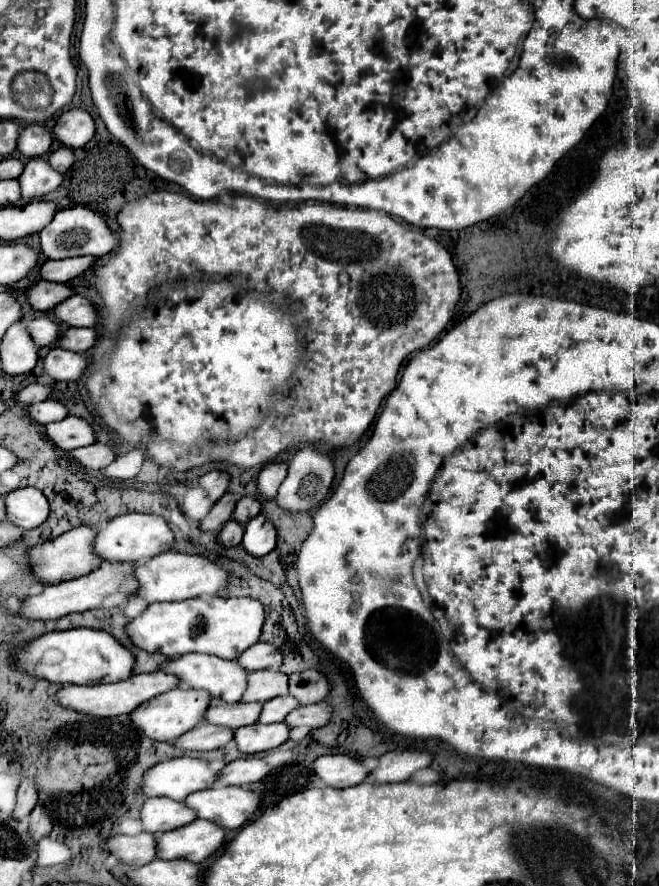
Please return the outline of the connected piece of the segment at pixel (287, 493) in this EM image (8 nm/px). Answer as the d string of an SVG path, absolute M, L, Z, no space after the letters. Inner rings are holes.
M305 444L291 456L287 478L283 480L275 500L285 510L309 512L311 508L317 508L323 502L323 498L327 496L327 492L331 488L333 476L335 476L335 468L333 468L333 462L331 462L329 454L321 448L311 448L311 444Z

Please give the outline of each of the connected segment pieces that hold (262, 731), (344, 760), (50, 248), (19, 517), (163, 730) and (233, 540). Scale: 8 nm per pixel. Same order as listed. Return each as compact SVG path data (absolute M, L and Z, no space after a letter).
M285 722L279 724L253 724L247 728L235 730L235 742L237 748L245 754L259 754L273 750L289 740L291 726Z
M329 754L321 756L313 764L317 776L333 788L347 788L363 782L367 778L369 768L363 766L361 760L347 754Z
M73 206L73 208L59 210L53 222L39 232L39 238L41 238L41 250L49 260L61 260L61 258L85 256L85 254L101 258L109 254L117 244L117 236L107 226L103 214L91 208L85 208L85 206Z
M31 486L9 492L5 496L5 504L7 504L9 522L19 526L21 530L37 528L51 514L49 502L43 496L43 492L37 488L31 488Z
M175 688L171 692L159 694L147 702L143 702L139 708L135 708L129 716L131 720L151 738L159 742L173 742L177 740L183 732L189 732L191 728L197 728L203 722L203 712L207 712L207 692L195 690L195 688Z
M229 520L219 532L219 542L223 546L239 546L243 540L243 532L243 524L237 524L237 520Z

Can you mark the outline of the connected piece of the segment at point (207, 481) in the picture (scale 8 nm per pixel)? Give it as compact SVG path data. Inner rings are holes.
M211 470L211 472L207 472L205 476L199 478L199 486L203 490L207 490L207 494L213 502L217 502L227 492L229 474L225 470Z

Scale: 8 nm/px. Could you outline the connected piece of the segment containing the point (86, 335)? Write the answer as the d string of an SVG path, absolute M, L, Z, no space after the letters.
M69 328L57 342L57 346L67 348L71 352L87 352L97 342L97 332L93 328Z

